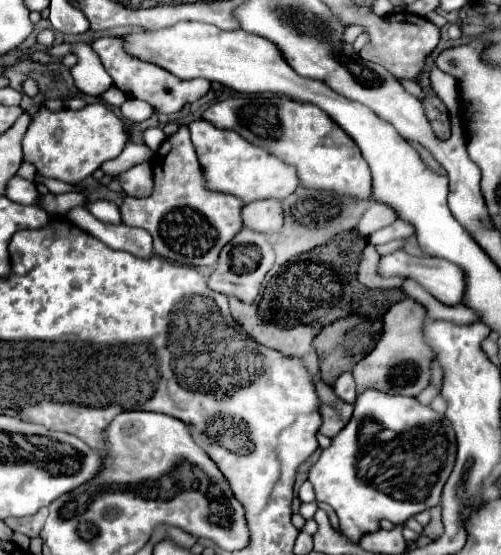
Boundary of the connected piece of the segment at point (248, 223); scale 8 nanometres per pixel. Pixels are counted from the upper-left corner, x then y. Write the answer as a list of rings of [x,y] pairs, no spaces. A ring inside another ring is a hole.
[[[258,200],[252,204],[246,204],[242,208],[242,222],[244,228],[250,228],[254,232],[272,234],[282,228],[282,208],[276,200]]]

